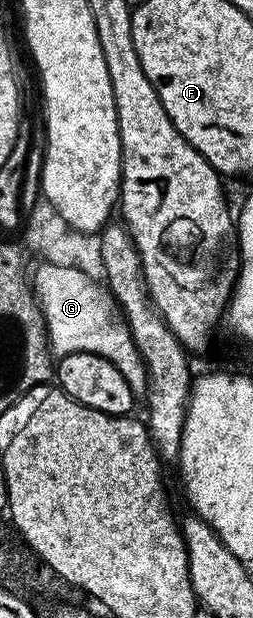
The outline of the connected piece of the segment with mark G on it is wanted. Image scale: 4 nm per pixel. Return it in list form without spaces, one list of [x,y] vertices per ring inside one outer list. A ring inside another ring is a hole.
[[[45,261],[39,262],[38,265],[39,267],[34,271],[32,291],[42,309],[49,350],[58,357],[71,355],[73,351],[83,351],[104,357],[108,361],[112,361],[112,365],[116,365],[116,369],[120,369],[120,373],[124,373],[124,381],[128,381],[135,397],[145,396],[146,370],[144,369],[144,361],[132,341],[130,328],[117,314],[115,314],[116,316],[112,315],[113,311],[116,311],[116,304],[109,290],[99,282],[89,279],[77,268],[62,267],[60,264],[50,264]]]

